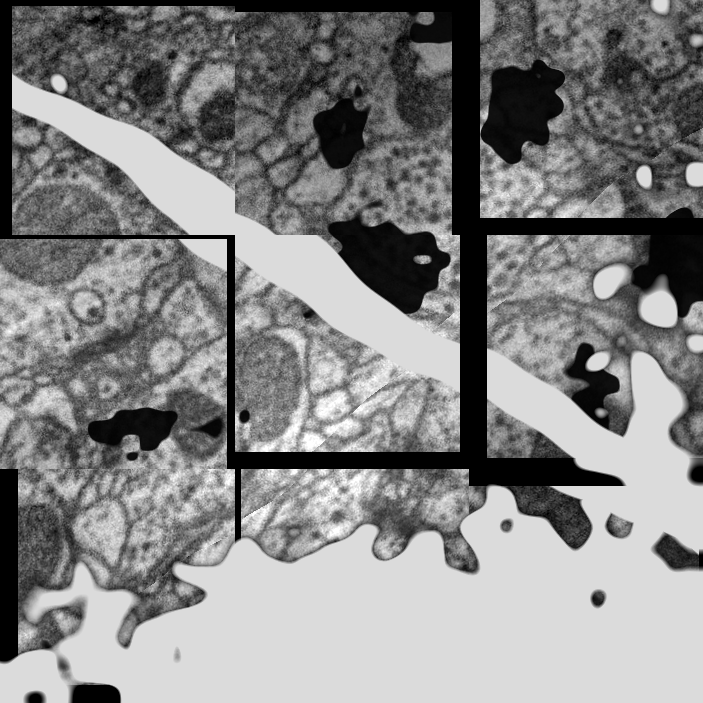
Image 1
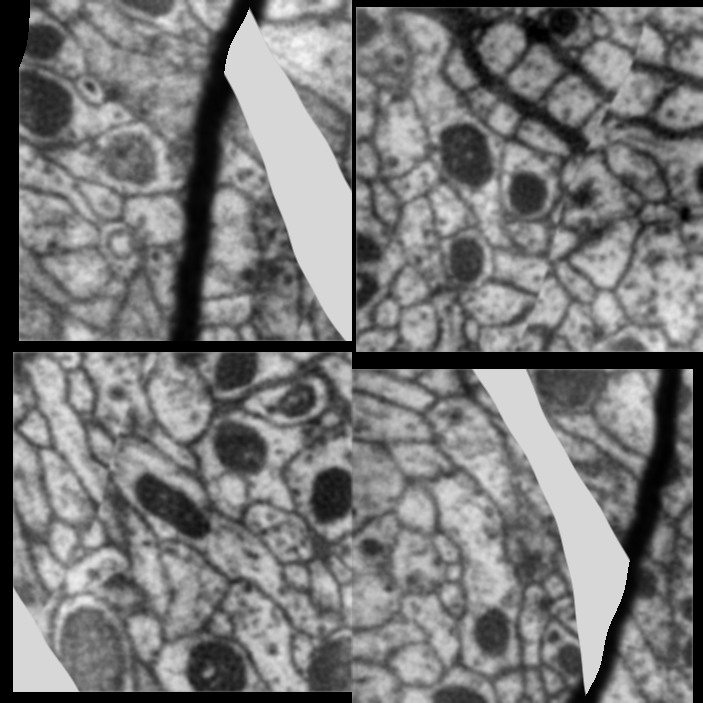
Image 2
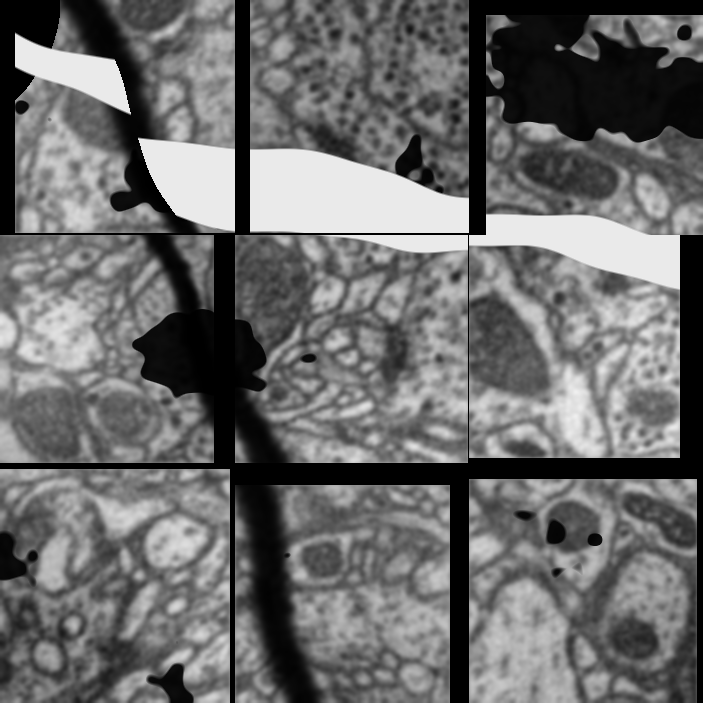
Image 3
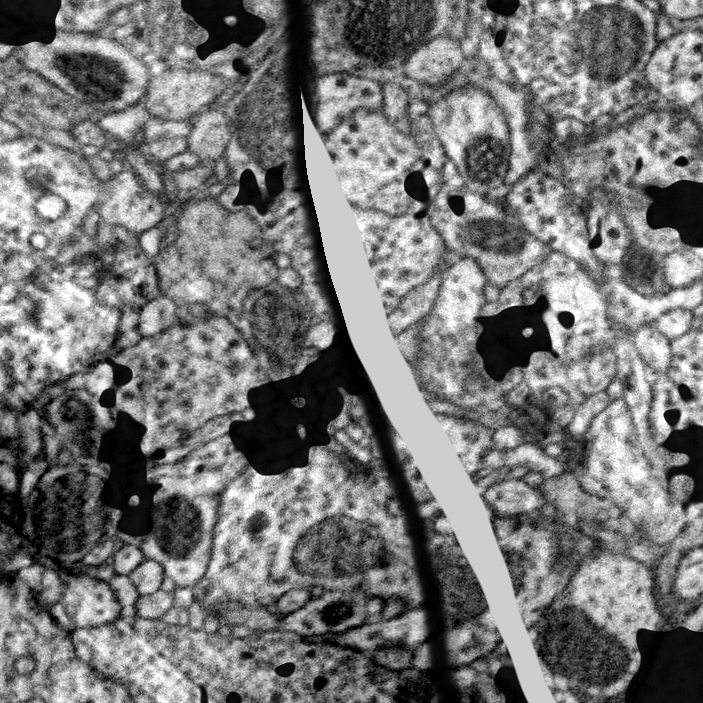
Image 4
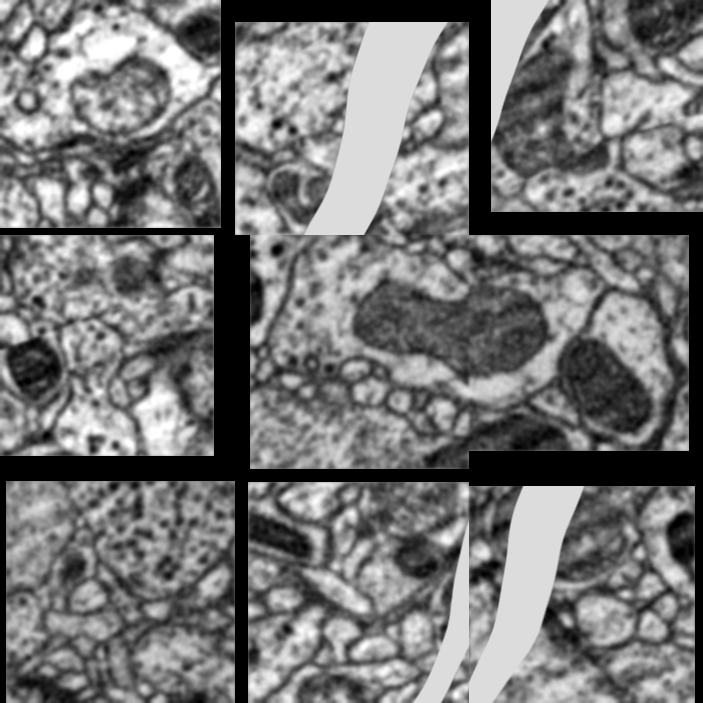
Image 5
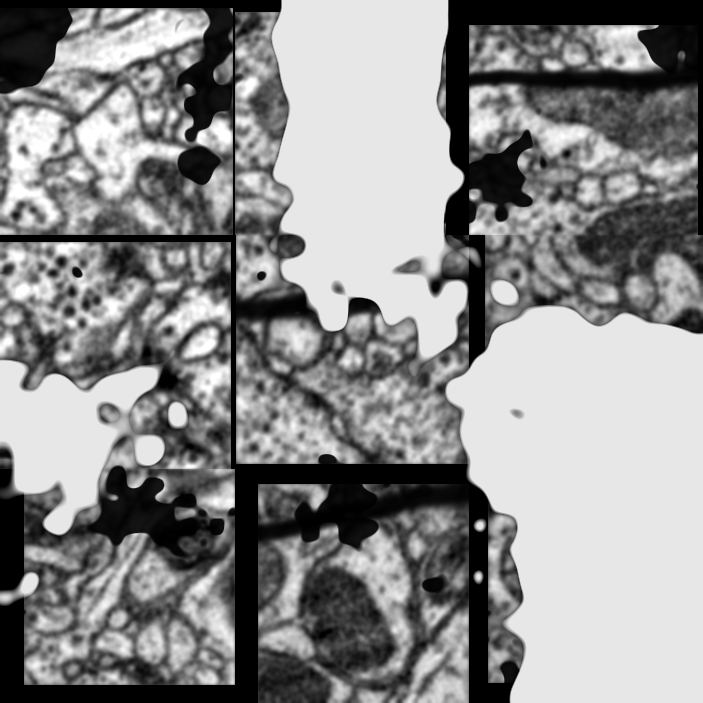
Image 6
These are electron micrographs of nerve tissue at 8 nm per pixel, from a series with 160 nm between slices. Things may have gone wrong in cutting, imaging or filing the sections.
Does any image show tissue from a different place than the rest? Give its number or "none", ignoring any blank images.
2

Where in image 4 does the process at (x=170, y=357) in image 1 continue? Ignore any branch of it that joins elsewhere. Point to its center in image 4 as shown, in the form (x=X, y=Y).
(x=159, y=316)

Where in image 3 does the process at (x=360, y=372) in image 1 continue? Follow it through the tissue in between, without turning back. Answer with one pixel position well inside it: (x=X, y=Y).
(x=364, y=291)

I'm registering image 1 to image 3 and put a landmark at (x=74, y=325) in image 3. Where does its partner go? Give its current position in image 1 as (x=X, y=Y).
(x=50, y=448)

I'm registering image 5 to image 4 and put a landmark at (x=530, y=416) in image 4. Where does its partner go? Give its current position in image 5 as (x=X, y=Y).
(x=74, y=178)

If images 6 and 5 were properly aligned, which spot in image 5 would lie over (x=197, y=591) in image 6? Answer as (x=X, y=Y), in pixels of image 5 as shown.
(x=433, y=608)

